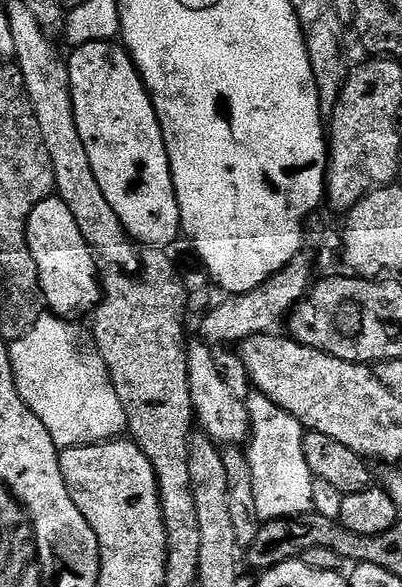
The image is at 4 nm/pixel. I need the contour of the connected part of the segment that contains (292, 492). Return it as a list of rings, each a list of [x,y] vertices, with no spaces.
[[[251,392],[247,400],[249,432],[248,446],[246,454],[253,473],[254,501],[255,508],[258,510],[258,517],[262,523],[286,519],[305,515],[313,512],[314,495],[316,493],[316,478],[306,462],[304,449],[305,428],[292,415],[282,410],[281,407],[270,401],[260,392]]]

